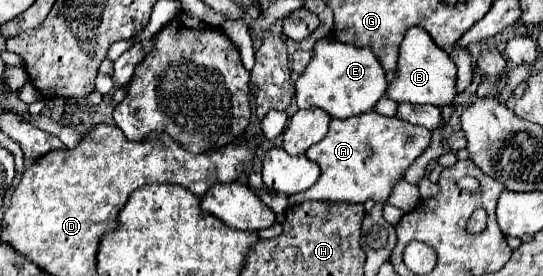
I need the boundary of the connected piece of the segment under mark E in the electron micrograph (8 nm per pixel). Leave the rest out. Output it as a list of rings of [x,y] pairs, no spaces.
[[[317,41],[311,63],[295,83],[295,101],[299,109],[319,107],[331,117],[347,119],[373,111],[377,101],[387,93],[389,81],[385,69],[369,45],[355,47],[339,41]]]

